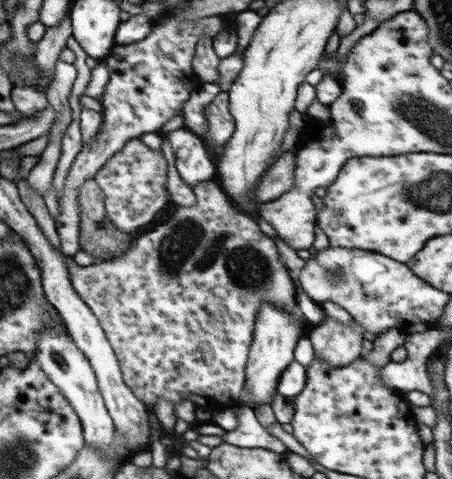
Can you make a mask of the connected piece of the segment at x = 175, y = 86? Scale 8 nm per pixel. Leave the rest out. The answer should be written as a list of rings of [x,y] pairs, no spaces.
[[[210,16],[194,22],[169,18],[163,24],[153,25],[150,34],[131,45],[116,46],[103,60],[109,70],[109,81],[100,95],[104,125],[96,139],[76,155],[65,178],[64,190],[59,198],[59,214],[55,227],[59,234],[59,249],[73,257],[80,252],[81,204],[79,193],[87,180],[94,179],[107,161],[123,150],[132,139],[147,133],[160,133],[162,126],[183,109],[194,87],[191,62],[198,52],[199,40],[208,35],[211,39],[222,29],[230,29],[232,19]]]

